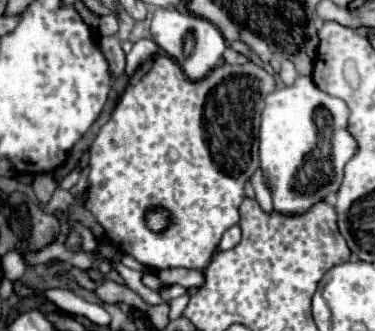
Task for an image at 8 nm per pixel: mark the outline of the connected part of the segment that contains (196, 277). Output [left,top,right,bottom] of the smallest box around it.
[157,267,205,287]

